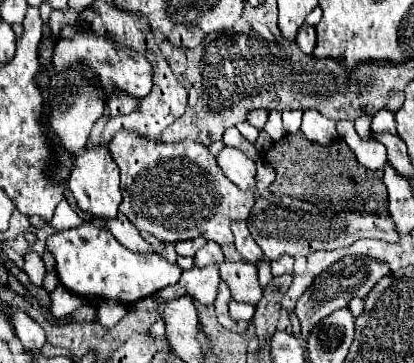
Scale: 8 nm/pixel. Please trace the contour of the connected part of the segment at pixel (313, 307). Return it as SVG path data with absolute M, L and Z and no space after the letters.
M349 256L349 258L341 258L339 262L335 262L333 266L329 266L323 274L319 274L311 288L297 300L297 308L295 308L295 314L301 322L301 332L303 336L307 338L309 330L319 322L323 320L325 316L329 316L331 312L339 310L339 308L345 308L347 302L355 296L359 298L365 298L367 292L383 278L387 276L387 264L383 264L381 260L371 260L367 256Z

